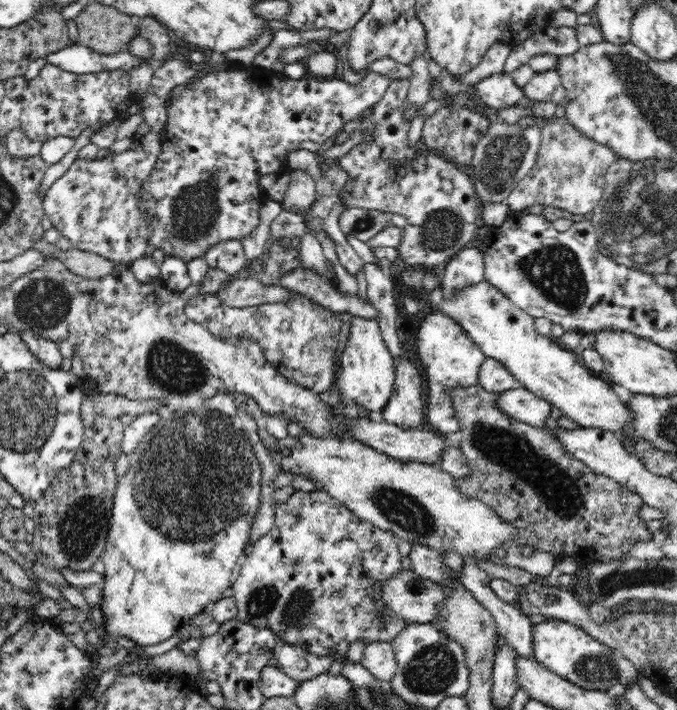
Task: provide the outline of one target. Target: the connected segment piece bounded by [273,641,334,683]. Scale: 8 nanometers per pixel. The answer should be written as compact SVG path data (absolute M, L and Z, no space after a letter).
M279 641L273 656L276 658L275 666L298 683L324 674L334 659L332 656L314 656L299 646L290 646Z

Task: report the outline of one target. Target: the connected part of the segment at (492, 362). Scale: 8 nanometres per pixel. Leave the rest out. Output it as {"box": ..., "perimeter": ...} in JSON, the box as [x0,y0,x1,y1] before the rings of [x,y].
{"box":[479,357,520,393],"perimeter":[[[486,357],[479,371],[479,386],[486,392],[501,393],[520,388],[518,380],[500,361]]]}

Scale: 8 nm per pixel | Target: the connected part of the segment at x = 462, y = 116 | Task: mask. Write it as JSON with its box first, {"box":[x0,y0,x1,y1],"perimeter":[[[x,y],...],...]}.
{"box":[420,107,490,164],"perimeter":[[[445,107],[426,118],[420,142],[453,163],[469,164],[475,142],[490,120],[468,109]]]}

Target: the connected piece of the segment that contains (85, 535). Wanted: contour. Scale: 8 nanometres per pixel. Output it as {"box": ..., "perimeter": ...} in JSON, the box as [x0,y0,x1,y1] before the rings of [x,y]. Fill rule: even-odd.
{"box":[32,415,123,570],"perimeter":[[[100,415],[102,420],[98,420],[94,426],[85,428],[85,440],[79,452],[76,454],[72,464],[56,474],[52,484],[44,492],[44,496],[34,505],[33,520],[35,527],[33,531],[32,556],[35,562],[39,562],[48,569],[60,569],[64,567],[74,570],[91,570],[93,564],[100,560],[99,556],[103,553],[108,531],[112,520],[113,496],[117,487],[118,473],[116,466],[102,466],[102,454],[106,456],[118,456],[121,458],[121,442],[123,430],[119,417],[106,417]]]}

